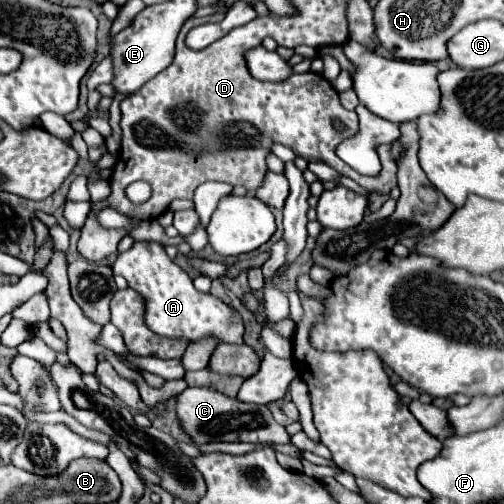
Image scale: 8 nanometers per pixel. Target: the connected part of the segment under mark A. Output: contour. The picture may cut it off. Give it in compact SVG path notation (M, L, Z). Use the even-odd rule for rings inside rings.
M135 242L131 250L117 256L113 272L121 274L129 288L137 290L145 300L145 324L151 332L167 338L185 338L189 342L201 338L217 338L227 344L243 344L243 320L241 314L227 306L223 300L203 294L193 286L189 274L179 268L157 242Z

